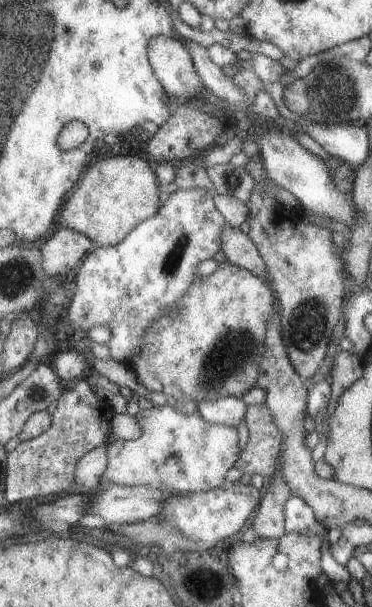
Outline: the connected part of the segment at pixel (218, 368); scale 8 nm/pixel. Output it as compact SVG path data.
M219 262L218 268L209 276L193 279L193 283L178 303L178 312L169 317L160 317L144 331L140 339L138 356L125 365L133 369L138 381L151 392L162 392L173 402L178 396L185 395L191 401L202 399L217 400L224 395L240 397L253 388L257 379L258 362L263 355L266 323L272 314L275 302L274 292L269 284L247 270Z

